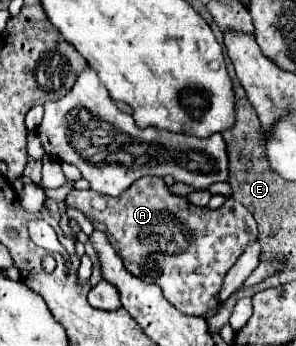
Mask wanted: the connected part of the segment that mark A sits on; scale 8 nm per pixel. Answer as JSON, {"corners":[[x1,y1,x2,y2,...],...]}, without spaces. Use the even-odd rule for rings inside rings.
{"corners":[[143,177,137,185,123,191,121,197,105,197,107,207,103,211,91,207,95,197,99,193,91,189,73,189,65,197,65,205,85,213,93,227,107,235,131,275,159,285,169,303,187,315,203,315,209,309,217,309,219,301,215,295,225,273,257,235,253,215,239,201,225,199,217,211,195,207,187,199,171,195,161,177]]}

